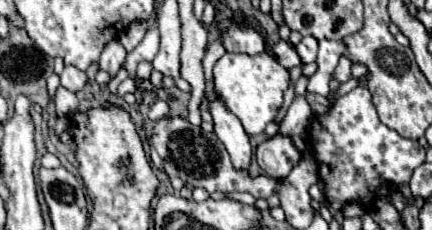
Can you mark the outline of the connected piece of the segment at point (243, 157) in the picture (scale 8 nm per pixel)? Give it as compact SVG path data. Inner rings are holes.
M213 91L213 101L209 101L209 111L213 117L215 135L225 143L225 147L231 155L231 163L235 167L247 169L253 151L251 151L249 135L245 133L241 121L227 109L223 99L215 91Z

